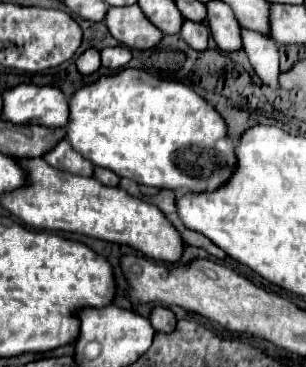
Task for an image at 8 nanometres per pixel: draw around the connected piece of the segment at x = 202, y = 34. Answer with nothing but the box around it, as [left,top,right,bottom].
[180,21,208,51]

